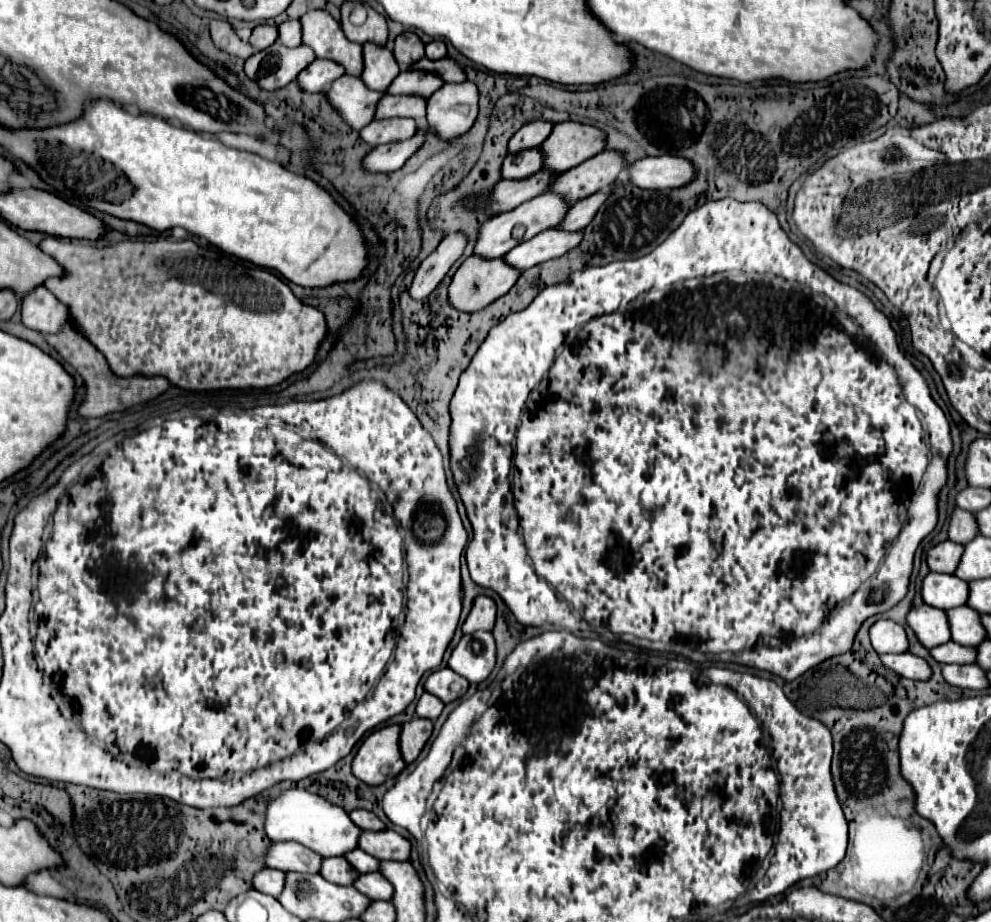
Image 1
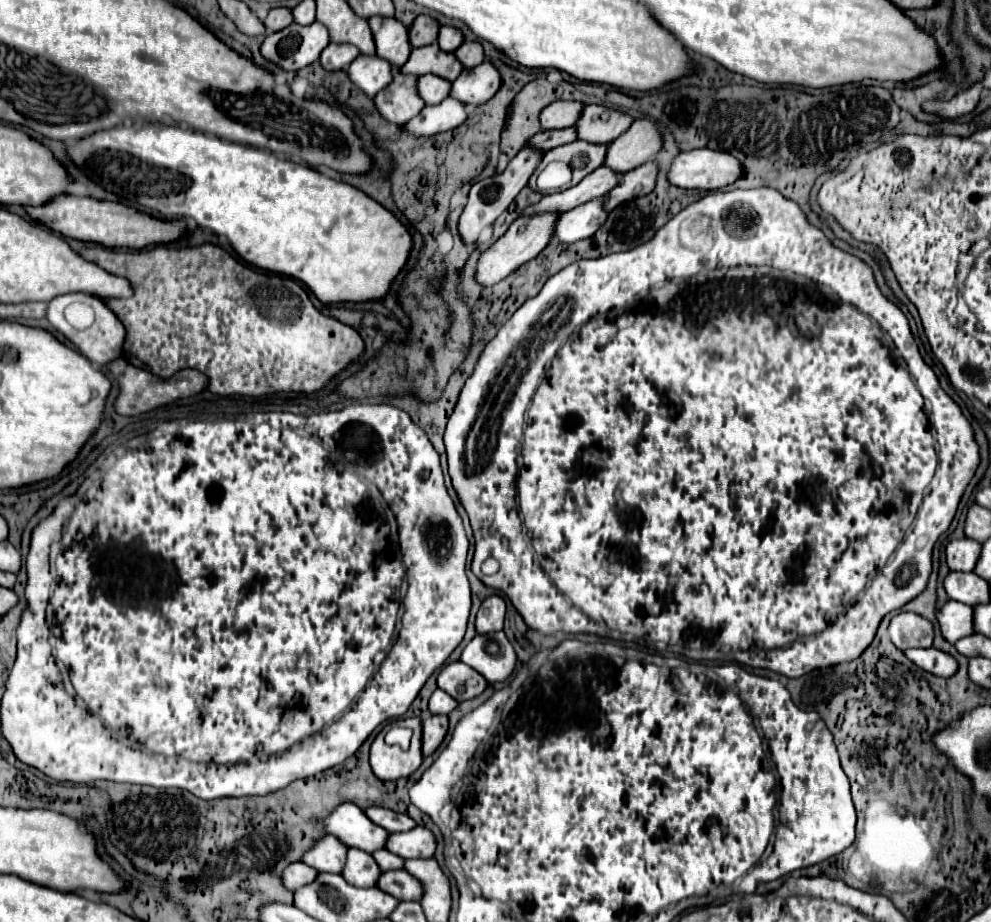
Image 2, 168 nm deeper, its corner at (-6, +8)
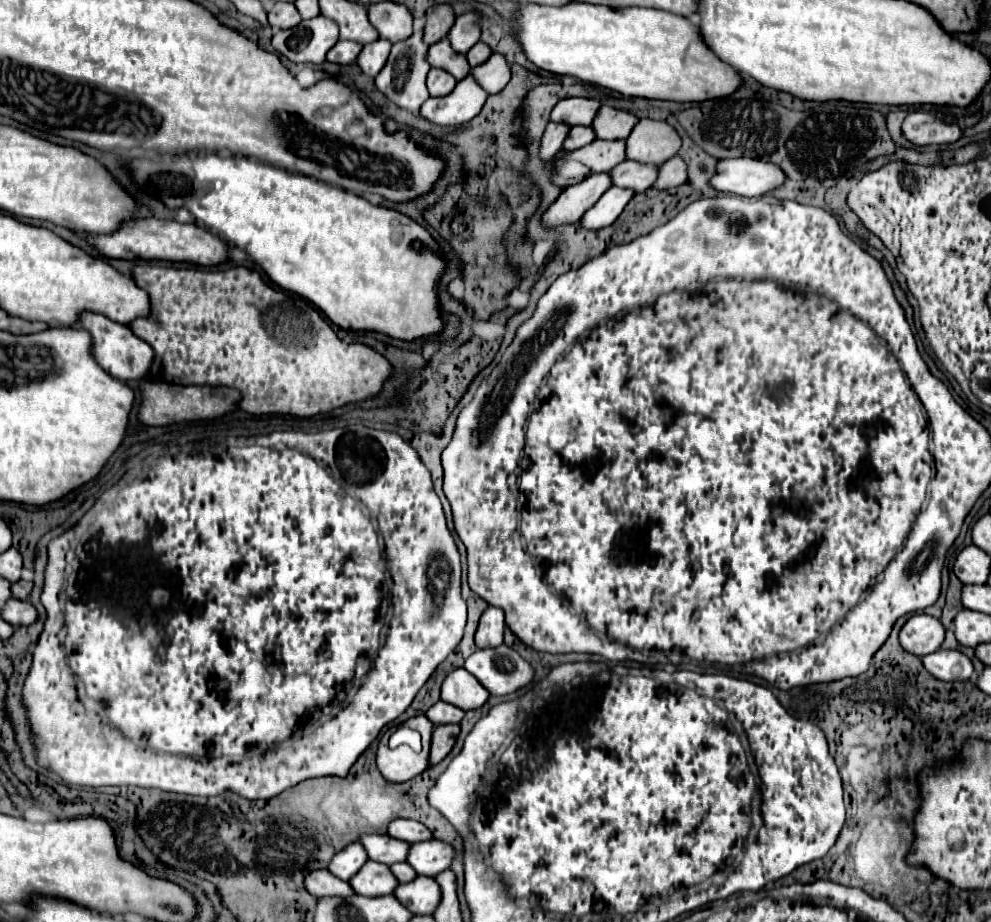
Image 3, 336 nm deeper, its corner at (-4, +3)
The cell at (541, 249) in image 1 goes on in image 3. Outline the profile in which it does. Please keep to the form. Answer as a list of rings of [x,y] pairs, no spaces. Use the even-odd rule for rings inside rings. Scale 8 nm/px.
[[[611,186],[603,198],[599,198],[599,202],[587,210],[587,214],[581,220],[583,228],[589,230],[597,230],[597,228],[605,228],[611,226],[619,214],[623,212],[623,208],[627,206],[627,202],[633,198],[635,194],[631,192],[631,188],[615,188]]]

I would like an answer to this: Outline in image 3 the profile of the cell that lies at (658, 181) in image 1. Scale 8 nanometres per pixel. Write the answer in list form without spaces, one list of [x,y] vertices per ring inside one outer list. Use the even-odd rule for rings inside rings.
[[[731,158],[719,162],[711,186],[721,192],[757,198],[773,192],[773,188],[781,188],[783,180],[783,170],[777,164],[755,158]]]

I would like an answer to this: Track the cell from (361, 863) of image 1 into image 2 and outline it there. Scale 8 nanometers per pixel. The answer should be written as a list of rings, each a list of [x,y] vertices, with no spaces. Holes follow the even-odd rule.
[[[383,849],[383,851],[373,851],[373,859],[377,861],[377,865],[381,867],[381,871],[389,871],[389,869],[401,869],[403,867],[403,859],[393,855],[391,851]]]

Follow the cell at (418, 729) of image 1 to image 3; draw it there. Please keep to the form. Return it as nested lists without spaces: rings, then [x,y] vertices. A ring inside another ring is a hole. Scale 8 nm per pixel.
[[[459,724],[435,726],[435,730],[433,730],[433,742],[431,742],[431,756],[429,756],[431,764],[439,764],[451,752],[459,732],[461,732]]]

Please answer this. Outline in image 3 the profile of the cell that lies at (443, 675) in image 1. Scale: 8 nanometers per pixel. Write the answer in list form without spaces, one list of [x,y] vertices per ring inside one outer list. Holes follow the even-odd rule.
[[[465,668],[453,670],[441,688],[441,700],[461,708],[461,710],[475,710],[481,708],[489,698],[489,692],[479,684],[479,680],[469,674]]]

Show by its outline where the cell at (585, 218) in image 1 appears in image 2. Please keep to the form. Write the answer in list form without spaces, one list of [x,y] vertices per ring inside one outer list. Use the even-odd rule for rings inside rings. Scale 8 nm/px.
[[[647,161],[641,167],[635,167],[633,171],[627,171],[619,177],[617,187],[613,187],[613,191],[609,191],[605,195],[605,211],[615,209],[619,203],[641,197],[651,193],[653,185],[655,185],[655,175],[657,175],[657,163],[655,161]]]

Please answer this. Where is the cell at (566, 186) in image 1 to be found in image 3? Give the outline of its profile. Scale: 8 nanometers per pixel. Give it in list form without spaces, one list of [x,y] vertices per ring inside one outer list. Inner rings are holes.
[[[643,118],[633,128],[627,138],[627,158],[643,164],[659,166],[671,156],[675,156],[681,148],[681,136],[673,126],[661,120]],[[663,138],[665,138],[665,158],[663,158]]]

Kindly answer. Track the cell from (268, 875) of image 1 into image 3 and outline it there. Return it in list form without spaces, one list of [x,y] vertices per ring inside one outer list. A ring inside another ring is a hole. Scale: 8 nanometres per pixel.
[[[329,870],[311,872],[305,880],[305,888],[309,890],[309,894],[313,894],[317,898],[323,898],[323,896],[353,896],[355,894],[355,890],[351,888],[349,882],[339,880]]]

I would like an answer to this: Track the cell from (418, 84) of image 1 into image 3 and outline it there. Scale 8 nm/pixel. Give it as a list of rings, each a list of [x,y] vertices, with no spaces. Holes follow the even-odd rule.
[[[447,38],[439,40],[437,44],[433,44],[433,46],[429,48],[429,58],[427,58],[427,60],[429,60],[431,66],[443,68],[443,70],[447,70],[449,74],[453,74],[457,80],[463,80],[463,78],[469,74],[469,70],[471,70],[471,66],[467,64],[465,54],[455,52],[455,50],[451,48],[451,44],[449,44]]]

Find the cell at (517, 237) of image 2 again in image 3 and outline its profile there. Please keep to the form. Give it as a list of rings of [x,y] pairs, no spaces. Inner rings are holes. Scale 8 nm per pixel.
[[[591,174],[579,184],[567,186],[563,194],[543,214],[543,226],[555,228],[561,224],[579,222],[581,216],[611,188],[611,174]]]

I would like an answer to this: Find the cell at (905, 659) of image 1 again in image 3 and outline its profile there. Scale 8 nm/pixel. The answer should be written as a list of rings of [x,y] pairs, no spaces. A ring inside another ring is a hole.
[[[937,650],[923,656],[925,668],[939,680],[969,680],[973,674],[973,662],[959,650]]]

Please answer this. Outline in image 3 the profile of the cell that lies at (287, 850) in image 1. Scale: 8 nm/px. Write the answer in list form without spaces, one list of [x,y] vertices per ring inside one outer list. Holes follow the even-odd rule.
[[[353,842],[335,854],[335,858],[329,864],[329,870],[341,880],[349,880],[351,876],[355,876],[355,872],[359,872],[359,868],[367,860],[369,860],[369,856],[367,856],[365,848],[359,842]]]

